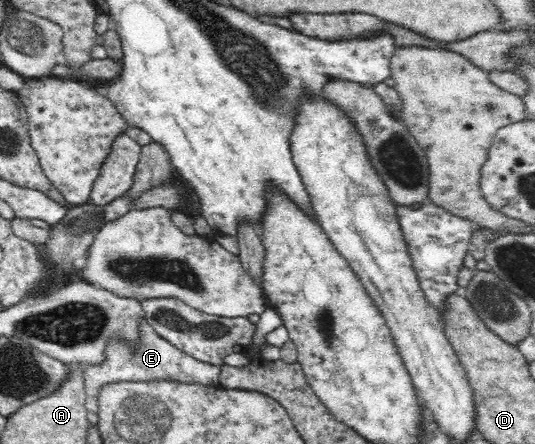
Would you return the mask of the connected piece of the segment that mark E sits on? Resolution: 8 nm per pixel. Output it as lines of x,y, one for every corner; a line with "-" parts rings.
147,319
138,327
140,336
136,344
127,344
125,340
111,338
104,349
104,360
98,364
83,366
83,379
86,391
86,409
88,421
98,428
98,398
101,387
118,381
171,380
184,384
217,384
220,366
199,361
161,337

